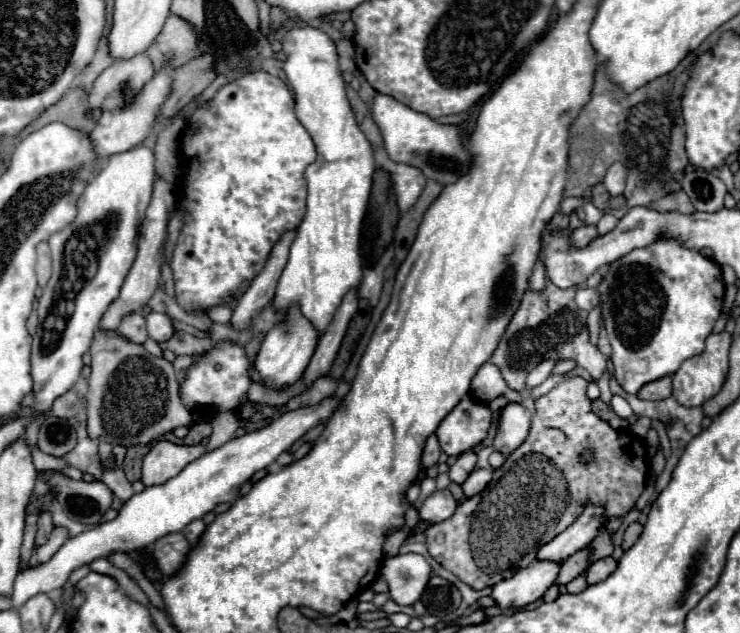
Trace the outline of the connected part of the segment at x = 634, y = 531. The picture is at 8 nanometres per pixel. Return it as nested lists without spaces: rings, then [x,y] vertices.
[[[632,523],[632,525],[628,525],[628,529],[626,529],[626,533],[624,533],[624,543],[622,543],[622,547],[624,547],[624,551],[628,551],[636,541],[638,541],[638,537],[642,535],[642,525],[640,523]]]

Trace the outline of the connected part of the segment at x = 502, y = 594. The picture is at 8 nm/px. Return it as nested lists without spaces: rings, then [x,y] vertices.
[[[534,559],[526,569],[514,573],[514,577],[494,585],[492,597],[498,607],[522,609],[528,603],[542,599],[550,585],[556,583],[562,563]]]

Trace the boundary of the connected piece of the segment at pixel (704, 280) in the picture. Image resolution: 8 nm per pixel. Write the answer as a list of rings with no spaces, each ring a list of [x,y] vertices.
[[[658,239],[644,249],[634,249],[628,255],[620,257],[612,263],[598,289],[604,327],[612,343],[610,359],[614,365],[614,377],[630,395],[636,395],[638,389],[650,381],[676,373],[682,361],[702,353],[704,341],[712,333],[714,323],[722,313],[722,271],[712,259],[704,257],[698,251],[684,249],[674,239]]]

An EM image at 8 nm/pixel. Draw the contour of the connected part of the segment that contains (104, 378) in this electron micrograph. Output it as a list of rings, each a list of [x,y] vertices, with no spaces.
[[[98,331],[94,337],[94,343],[90,347],[92,355],[92,373],[88,379],[88,395],[86,395],[86,409],[88,409],[88,437],[90,439],[102,439],[110,445],[146,445],[154,439],[160,439],[166,433],[172,433],[180,425],[192,425],[190,411],[182,405],[180,393],[178,393],[178,381],[176,371],[172,363],[160,357],[152,357],[142,345],[130,343],[118,333],[106,333]]]

